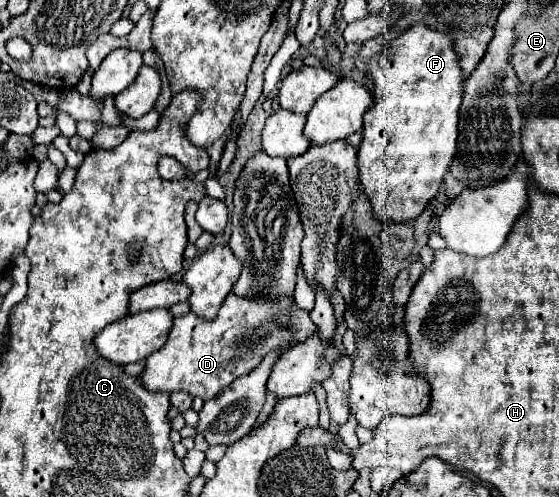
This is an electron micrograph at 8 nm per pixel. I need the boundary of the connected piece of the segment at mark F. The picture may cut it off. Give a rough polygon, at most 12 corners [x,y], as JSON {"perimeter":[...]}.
{"perimeter":[[418,23],[372,57],[358,179],[420,217],[456,155],[454,41]]}

